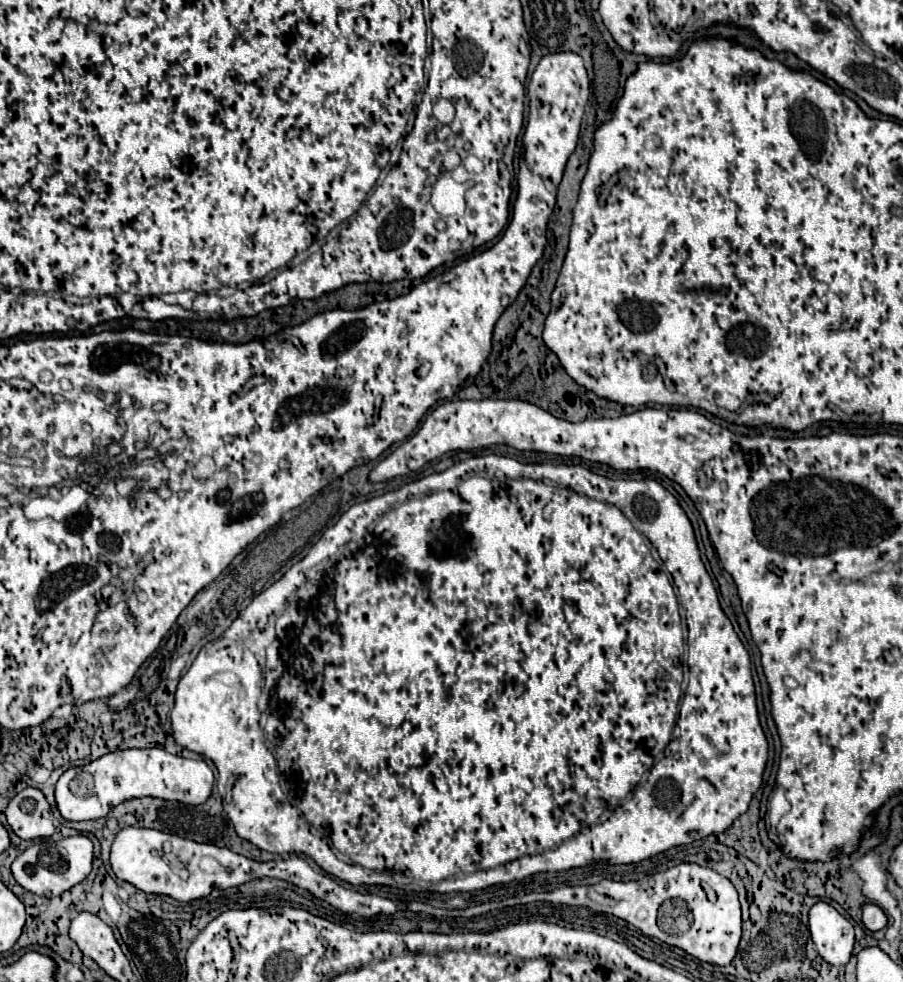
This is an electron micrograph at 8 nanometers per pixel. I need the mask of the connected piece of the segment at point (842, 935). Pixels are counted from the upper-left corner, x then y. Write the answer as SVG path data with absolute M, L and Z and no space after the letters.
M819 901L809 911L809 933L819 955L831 965L847 965L853 945L853 925L829 903Z

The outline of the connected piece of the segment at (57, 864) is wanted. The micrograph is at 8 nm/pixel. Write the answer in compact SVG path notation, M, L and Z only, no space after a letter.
M75 835L61 841L47 839L43 843L35 843L29 849L25 849L11 863L11 873L23 889L39 897L57 897L63 891L71 889L73 885L81 883L89 875L91 861L93 861L93 843L85 835Z

